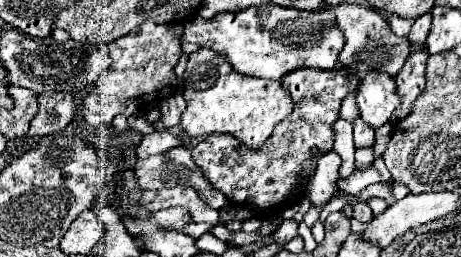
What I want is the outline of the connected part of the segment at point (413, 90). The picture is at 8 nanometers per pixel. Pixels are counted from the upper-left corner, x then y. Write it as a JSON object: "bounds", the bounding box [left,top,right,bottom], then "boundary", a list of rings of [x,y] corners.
{"bounds":[392,51,428,121],"boundary":[[[428,51],[410,53],[402,71],[394,77],[396,79],[396,91],[398,91],[398,97],[400,97],[400,105],[396,107],[392,121],[404,119],[406,113],[410,113],[410,107],[416,101],[416,97],[424,91],[426,59],[428,59]]]}

